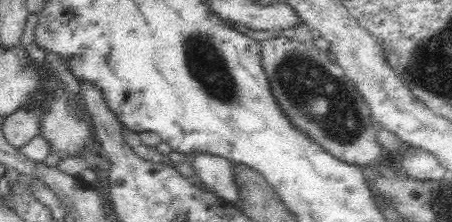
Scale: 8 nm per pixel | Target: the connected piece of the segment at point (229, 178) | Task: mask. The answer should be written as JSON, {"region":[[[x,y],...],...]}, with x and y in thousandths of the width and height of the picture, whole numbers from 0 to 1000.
{"region":[[[378,680],[374,707],[383,743],[405,725],[418,725],[434,788],[440,793],[449,838],[467,874],[498,901],[507,919],[520,919],[531,883],[531,860],[518,815],[513,730],[489,703],[471,694],[436,689],[409,698]]]}

